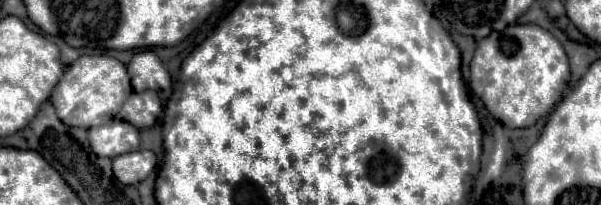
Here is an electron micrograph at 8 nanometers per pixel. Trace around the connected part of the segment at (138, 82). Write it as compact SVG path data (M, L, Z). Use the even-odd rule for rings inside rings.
M151 50L137 52L127 64L127 72L135 92L165 90L171 86L169 72L163 68L161 60Z

